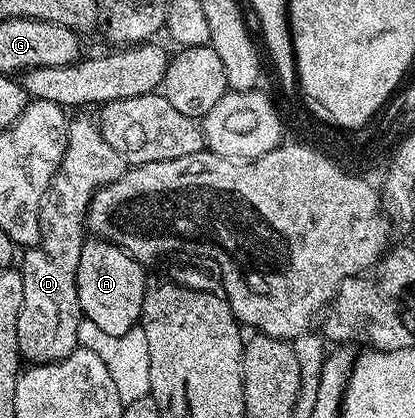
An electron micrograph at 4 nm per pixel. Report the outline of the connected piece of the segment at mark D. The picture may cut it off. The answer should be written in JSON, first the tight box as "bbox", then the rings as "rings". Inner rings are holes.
{"bbox":[17,112,129,363],"rings":[[[87,112],[79,114],[67,123],[67,147],[65,156],[41,200],[39,209],[39,241],[26,251],[21,263],[23,283],[25,284],[25,300],[21,300],[21,312],[17,316],[17,344],[19,353],[28,363],[59,362],[68,358],[79,346],[79,323],[84,321],[83,310],[79,306],[77,296],[77,264],[81,264],[81,248],[85,241],[87,209],[93,196],[113,180],[121,180],[121,176],[129,164],[101,136],[98,121]]]}

